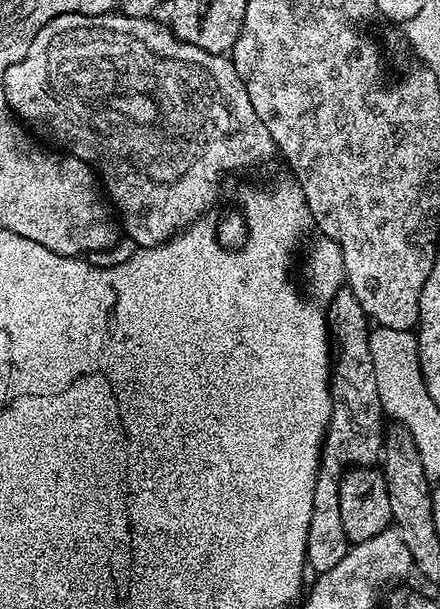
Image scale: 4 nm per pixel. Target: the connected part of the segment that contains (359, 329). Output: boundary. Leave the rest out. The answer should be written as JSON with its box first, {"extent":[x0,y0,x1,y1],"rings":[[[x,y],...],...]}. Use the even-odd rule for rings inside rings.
{"extent":[306,286,386,573],"rings":[[[345,286],[336,292],[328,306],[329,329],[335,336],[339,353],[334,356],[330,368],[329,388],[332,398],[332,417],[324,446],[320,449],[320,473],[314,486],[314,510],[310,518],[310,534],[306,546],[306,561],[313,573],[330,570],[348,553],[350,547],[342,530],[342,518],[338,510],[340,479],[353,468],[366,468],[381,459],[386,431],[386,417],[380,409],[378,387],[370,354],[370,321],[358,300]],[[337,336],[337,338],[336,338]],[[376,460],[376,461],[375,461]]]}

